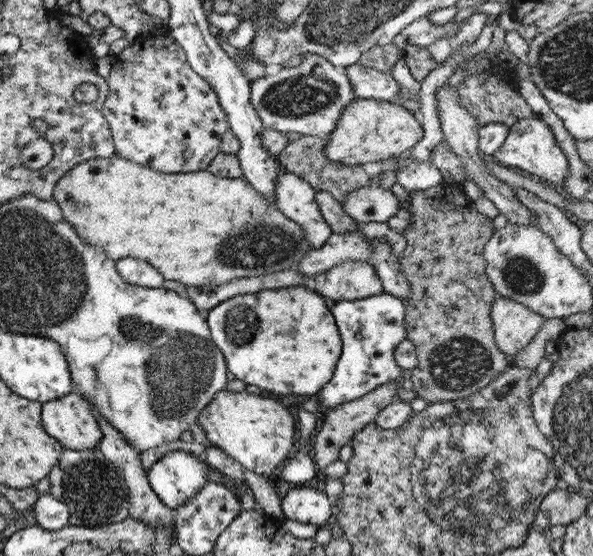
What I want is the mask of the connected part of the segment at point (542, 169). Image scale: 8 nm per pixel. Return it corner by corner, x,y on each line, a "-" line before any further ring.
535,116
519,119
508,127
505,140
489,158
502,163
503,166
515,166
519,170
525,170
534,179
544,180
554,188
561,186
561,181
567,177
569,171
565,146
553,137
551,129

